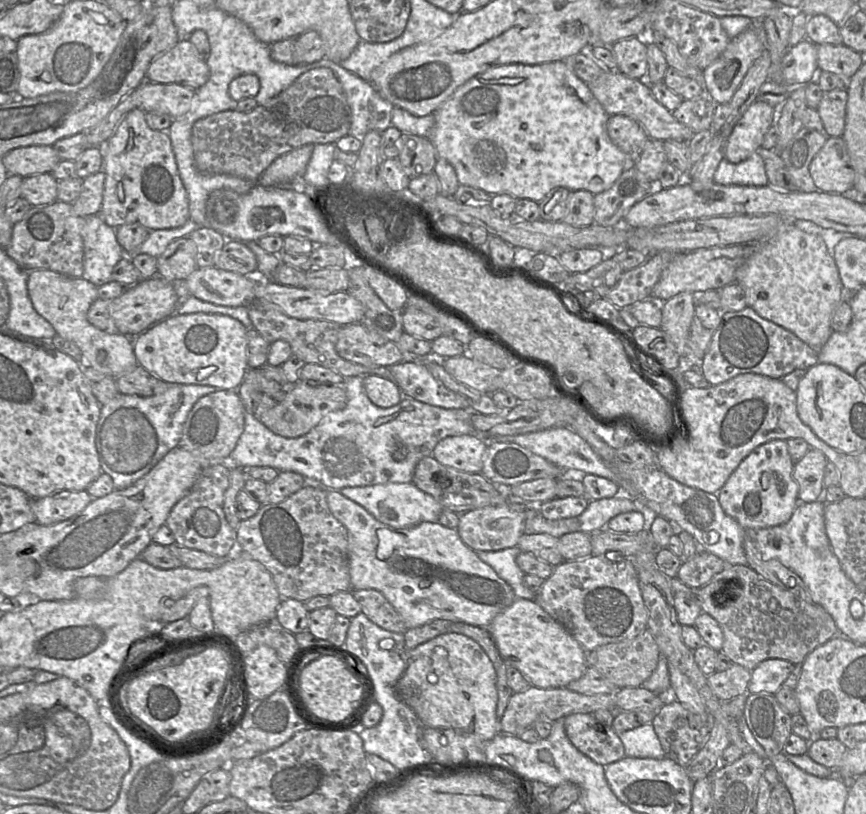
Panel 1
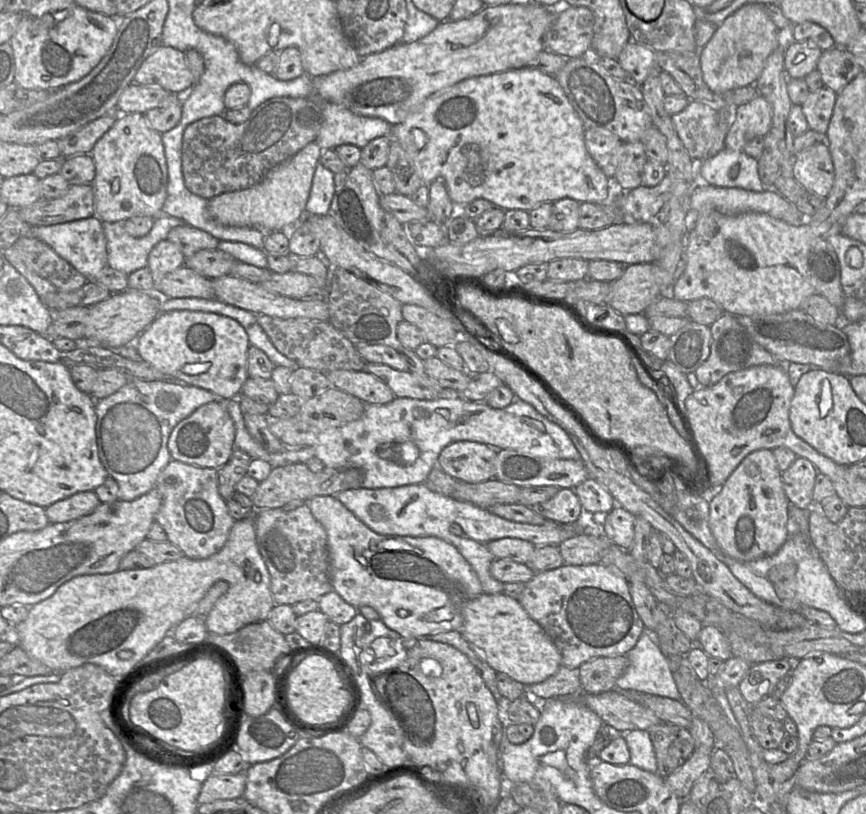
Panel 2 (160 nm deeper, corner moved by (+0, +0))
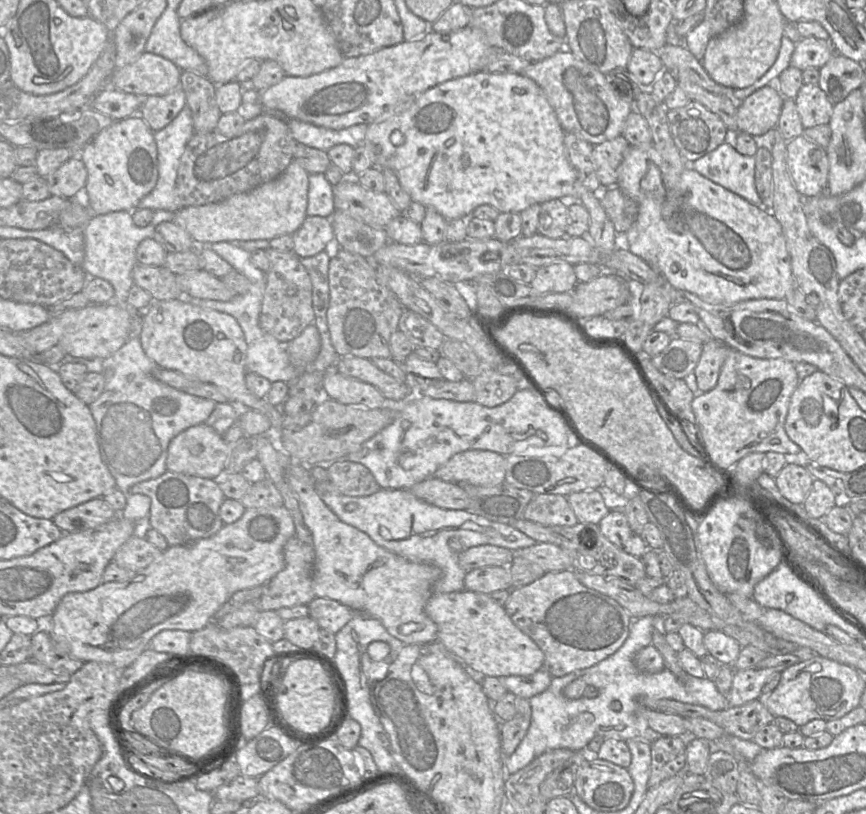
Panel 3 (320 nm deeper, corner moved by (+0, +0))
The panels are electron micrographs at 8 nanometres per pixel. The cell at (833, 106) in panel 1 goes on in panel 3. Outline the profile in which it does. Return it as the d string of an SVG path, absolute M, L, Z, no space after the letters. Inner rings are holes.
M804 84L794 101L805 129L829 124L834 104L818 84Z

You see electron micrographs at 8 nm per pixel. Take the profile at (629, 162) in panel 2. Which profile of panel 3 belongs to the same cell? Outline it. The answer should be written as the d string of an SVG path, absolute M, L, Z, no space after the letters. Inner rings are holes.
M622 135L594 146L593 164L602 186L617 186L617 169L630 147L631 145Z

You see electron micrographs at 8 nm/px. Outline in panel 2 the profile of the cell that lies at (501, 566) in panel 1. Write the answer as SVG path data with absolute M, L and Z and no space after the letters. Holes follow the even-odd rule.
M425 483L405 485L395 488L380 489L354 489L339 492L332 495L337 498L349 511L351 511L361 522L368 526L372 531L384 536L396 537L436 537L455 546L462 556L476 572L485 594L501 594L504 591L505 583L502 583L491 576L490 566L495 560L490 552L487 543L502 538L520 538L530 541L536 546L559 545L561 542L578 534L578 526L560 524L555 521L547 521L543 525L519 523L492 514L489 510L480 508L469 502L460 502L452 497L445 497L431 491ZM459 524L467 537L453 535L449 528L450 525Z

